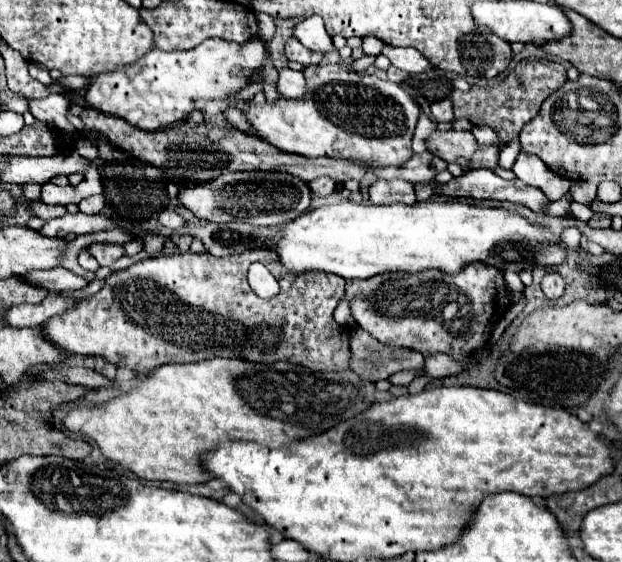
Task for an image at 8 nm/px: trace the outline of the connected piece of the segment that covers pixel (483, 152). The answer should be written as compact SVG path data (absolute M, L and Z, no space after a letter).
M480 147L476 151L476 157L472 157L472 169L478 169L478 167L494 169L498 163L498 155L500 155L500 149L496 147L486 147L486 149Z

